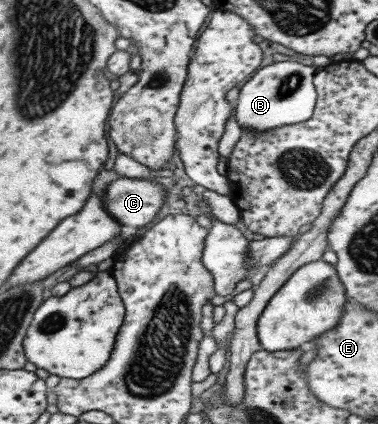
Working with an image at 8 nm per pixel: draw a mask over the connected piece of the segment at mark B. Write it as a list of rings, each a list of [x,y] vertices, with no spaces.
[[[294,61],[261,66],[239,89],[234,101],[234,118],[242,130],[272,130],[306,121],[314,111],[317,93],[313,86],[315,67]]]

